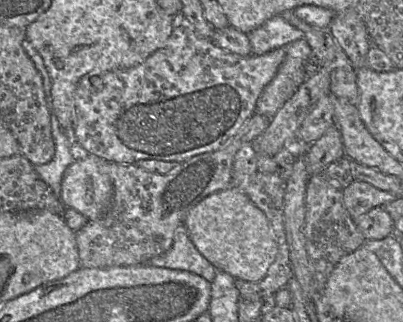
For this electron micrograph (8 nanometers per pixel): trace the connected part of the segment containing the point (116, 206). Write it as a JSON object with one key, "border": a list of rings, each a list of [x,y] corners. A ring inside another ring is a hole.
{"border":[[[254,113],[224,146],[178,162],[167,174],[152,173],[134,164],[107,161],[114,188],[113,201],[109,211],[102,219],[88,220],[80,230],[75,232],[81,267],[109,268],[148,264],[152,258],[167,251],[173,243],[175,230],[183,225],[189,210],[206,196],[230,187],[234,155],[243,144],[252,143],[257,136],[263,133],[270,119],[271,117]]]}

